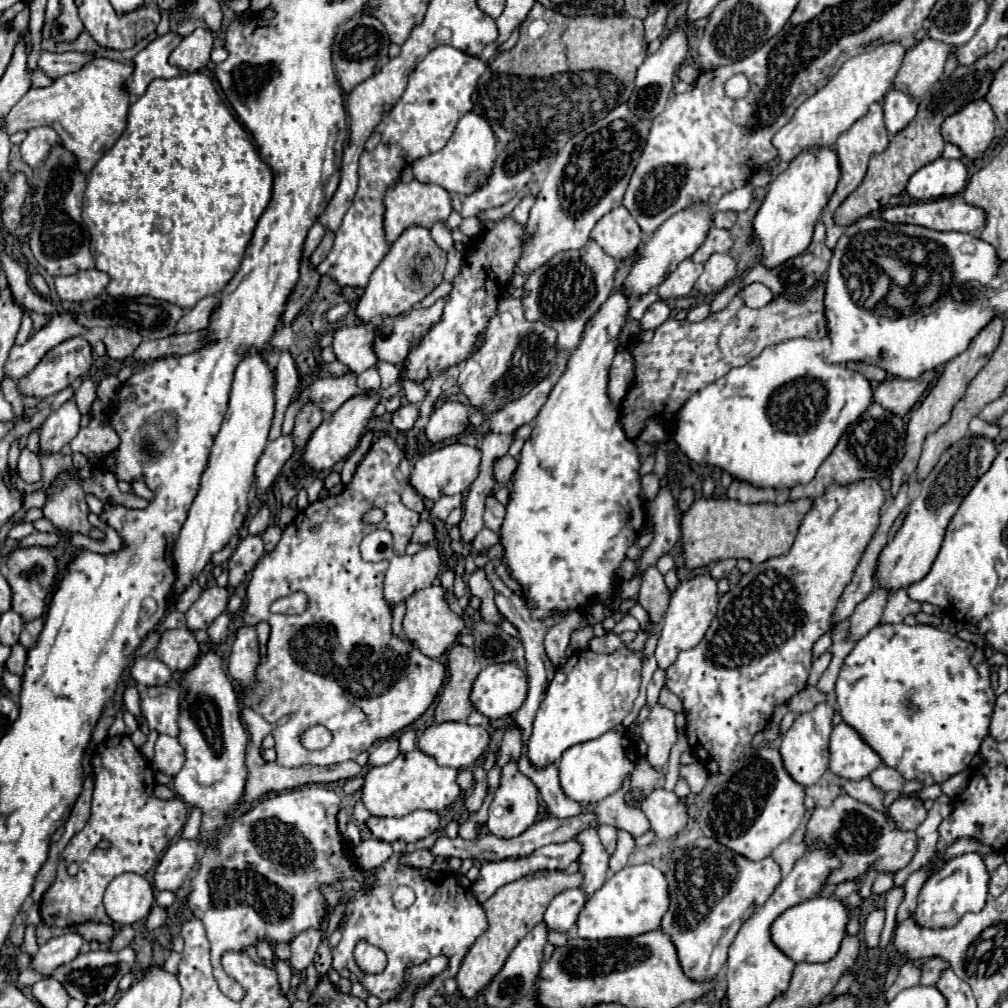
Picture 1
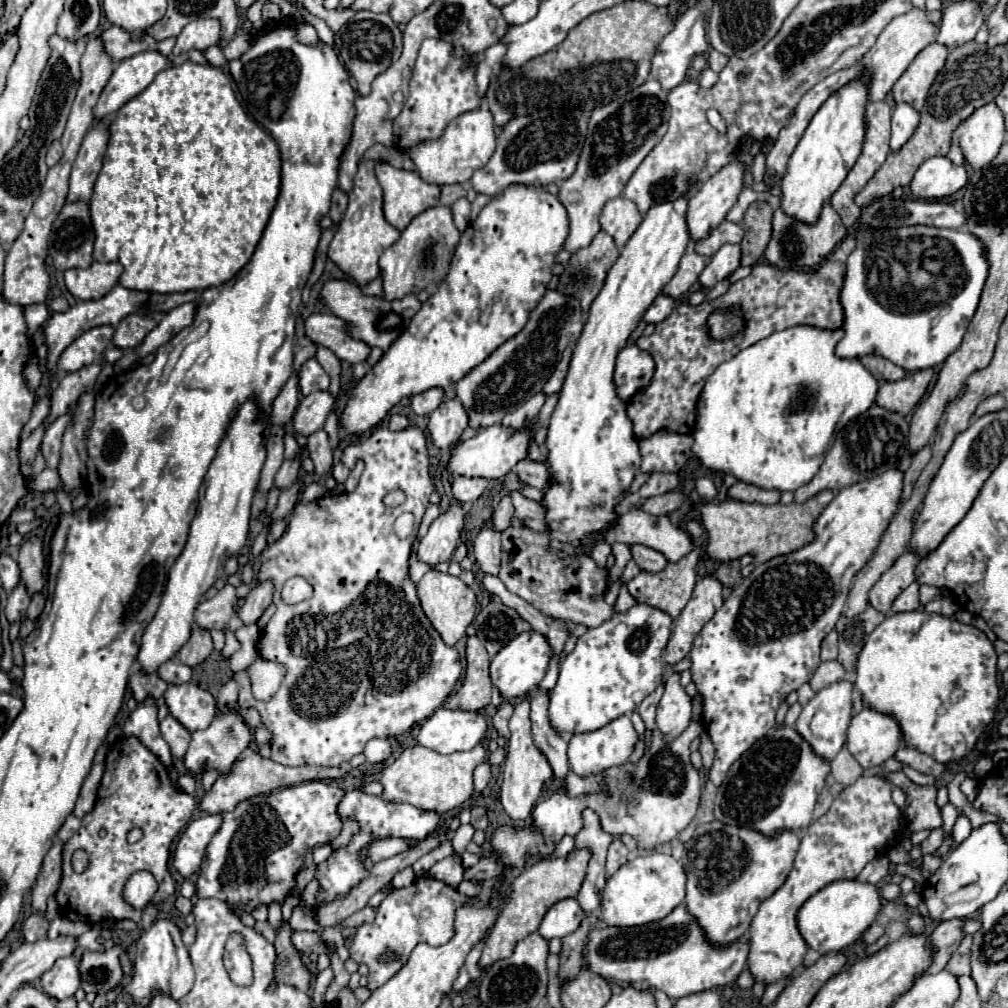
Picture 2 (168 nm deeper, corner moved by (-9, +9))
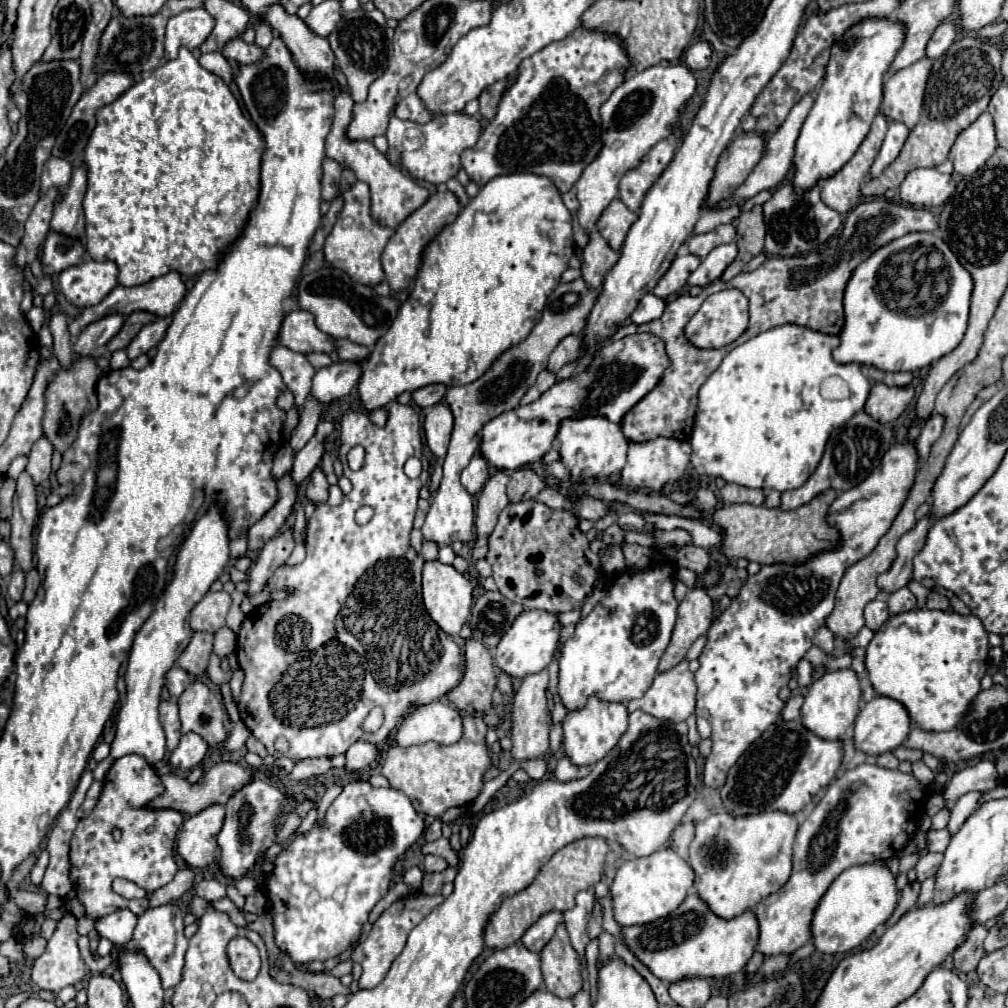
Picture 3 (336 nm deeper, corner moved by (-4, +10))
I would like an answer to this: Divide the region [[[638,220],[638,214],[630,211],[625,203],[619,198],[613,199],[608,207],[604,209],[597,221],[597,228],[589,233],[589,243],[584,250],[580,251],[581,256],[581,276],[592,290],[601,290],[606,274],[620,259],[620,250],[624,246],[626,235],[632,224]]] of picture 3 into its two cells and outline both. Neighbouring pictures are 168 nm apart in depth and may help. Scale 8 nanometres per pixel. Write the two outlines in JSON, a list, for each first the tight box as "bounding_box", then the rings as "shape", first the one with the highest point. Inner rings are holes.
[{"bounding_box":[596,198,638,252],"shape":[[[615,198],[602,212],[596,229],[613,251],[620,252],[628,230],[637,220],[638,214],[630,211],[622,200]]]},{"bounding_box":[580,229,620,290],"shape":[[[595,229],[589,233],[589,243],[580,251],[581,276],[592,290],[601,290],[606,274],[620,259],[619,252],[608,246],[606,239]]]}]

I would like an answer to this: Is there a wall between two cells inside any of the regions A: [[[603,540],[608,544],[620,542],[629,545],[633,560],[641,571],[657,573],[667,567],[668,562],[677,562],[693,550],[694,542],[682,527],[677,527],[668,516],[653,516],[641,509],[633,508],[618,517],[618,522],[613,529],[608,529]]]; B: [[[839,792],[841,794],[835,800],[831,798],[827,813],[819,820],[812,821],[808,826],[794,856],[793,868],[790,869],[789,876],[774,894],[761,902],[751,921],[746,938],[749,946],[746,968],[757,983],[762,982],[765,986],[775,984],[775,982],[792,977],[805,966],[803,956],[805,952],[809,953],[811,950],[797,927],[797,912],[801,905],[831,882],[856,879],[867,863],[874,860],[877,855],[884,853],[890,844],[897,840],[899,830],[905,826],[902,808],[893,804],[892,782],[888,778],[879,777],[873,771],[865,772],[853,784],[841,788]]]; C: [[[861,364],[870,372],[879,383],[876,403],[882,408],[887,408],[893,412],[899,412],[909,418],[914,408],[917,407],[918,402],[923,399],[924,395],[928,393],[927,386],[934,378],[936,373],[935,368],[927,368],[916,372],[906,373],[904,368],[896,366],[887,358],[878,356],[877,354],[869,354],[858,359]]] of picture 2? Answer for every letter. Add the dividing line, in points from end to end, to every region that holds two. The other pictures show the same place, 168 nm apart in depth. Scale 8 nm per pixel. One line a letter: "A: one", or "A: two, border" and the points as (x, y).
A: two, border (630, 546), (634, 543), (640, 543), (652, 547), (668, 561)
B: one
C: two, border (906, 373), (899, 379), (886, 380), (879, 384)

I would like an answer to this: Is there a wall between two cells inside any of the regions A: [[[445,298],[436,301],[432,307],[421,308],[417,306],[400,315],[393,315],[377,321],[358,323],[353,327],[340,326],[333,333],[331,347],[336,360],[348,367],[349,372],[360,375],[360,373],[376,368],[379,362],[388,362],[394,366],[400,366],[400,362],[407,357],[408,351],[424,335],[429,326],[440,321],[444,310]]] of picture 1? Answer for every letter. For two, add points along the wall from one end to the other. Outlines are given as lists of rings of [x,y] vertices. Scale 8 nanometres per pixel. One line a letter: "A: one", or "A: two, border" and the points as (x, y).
A: two, border (375, 321), (371, 347), (372, 352), (379, 361)

